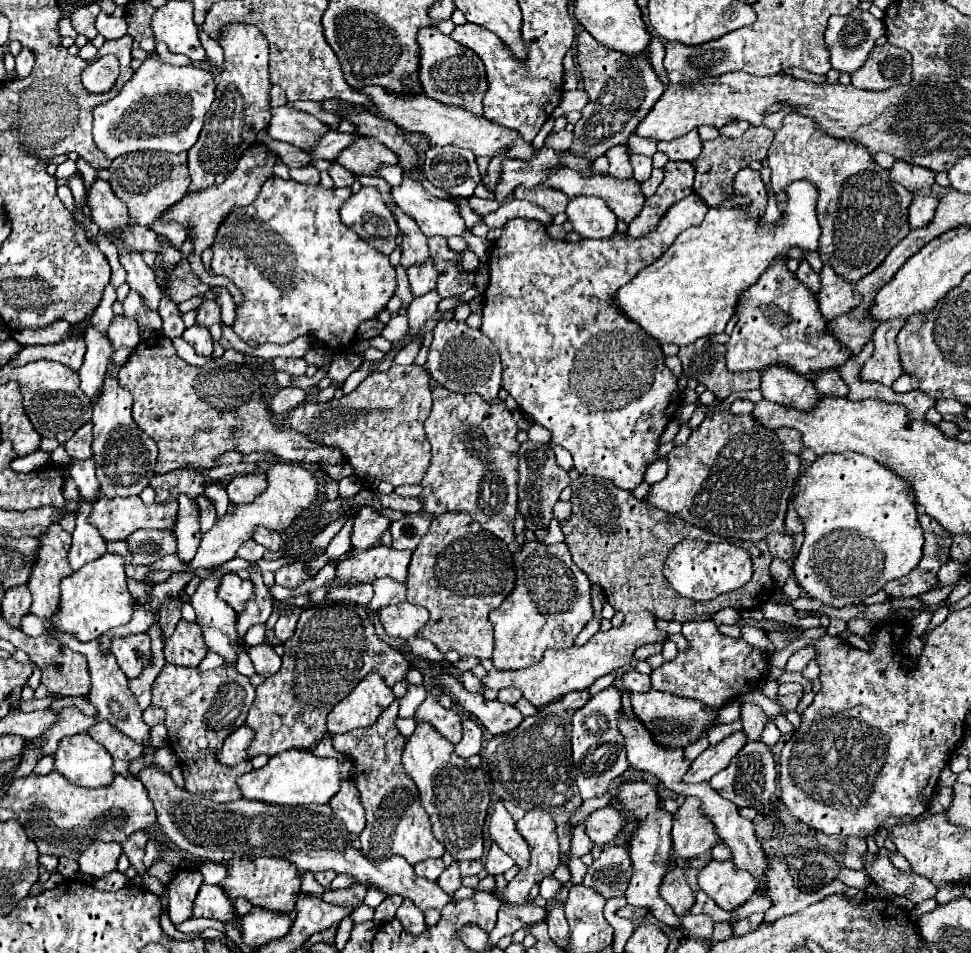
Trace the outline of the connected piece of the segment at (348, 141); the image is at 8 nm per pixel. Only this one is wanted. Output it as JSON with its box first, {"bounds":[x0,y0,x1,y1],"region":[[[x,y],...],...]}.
{"bounds":[308,131,360,161],"region":[[[330,131],[328,135],[324,135],[324,139],[320,139],[320,147],[308,151],[312,157],[320,157],[326,161],[334,161],[338,159],[340,151],[344,151],[346,147],[350,147],[356,137],[360,133],[340,133],[340,131]]]}

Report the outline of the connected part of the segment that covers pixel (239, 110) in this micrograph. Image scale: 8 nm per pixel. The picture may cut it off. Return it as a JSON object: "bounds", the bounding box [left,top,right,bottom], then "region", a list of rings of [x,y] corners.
{"bounds":[188,25,270,193],"region":[[[238,25],[222,31],[224,71],[216,73],[216,101],[212,103],[196,147],[188,151],[188,169],[192,171],[190,193],[220,185],[234,171],[242,153],[256,141],[256,135],[270,121],[270,77],[268,77],[268,41],[256,27]]]}

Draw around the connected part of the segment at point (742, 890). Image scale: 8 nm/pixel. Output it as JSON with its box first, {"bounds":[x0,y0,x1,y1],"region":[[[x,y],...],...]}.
{"bounds":[698,861,756,911],"region":[[[710,861],[704,869],[700,869],[698,873],[698,887],[716,901],[716,905],[724,911],[732,911],[736,907],[740,907],[742,903],[746,903],[750,899],[750,895],[754,895],[756,891],[756,879],[742,869],[736,869],[730,861]]]}

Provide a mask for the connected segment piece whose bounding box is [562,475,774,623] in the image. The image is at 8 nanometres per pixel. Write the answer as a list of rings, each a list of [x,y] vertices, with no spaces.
[[[580,475],[570,483],[570,489],[572,489],[574,509],[566,527],[562,525],[562,531],[566,535],[572,561],[588,575],[592,583],[598,583],[604,589],[606,601],[616,611],[620,613],[648,611],[658,619],[686,623],[686,621],[710,619],[714,613],[718,613],[724,607],[742,611],[764,605],[768,601],[768,595],[772,599],[774,595],[774,581],[770,575],[772,555],[765,540],[742,543],[742,547],[748,549],[754,561],[754,575],[746,583],[746,587],[719,595],[712,601],[692,601],[678,595],[672,589],[672,585],[664,579],[662,567],[664,567],[664,559],[668,557],[668,551],[672,551],[676,543],[680,543],[682,539],[706,541],[704,531],[682,521],[672,513],[654,509],[646,501],[636,499],[630,491],[614,487],[614,483],[608,479]]]

